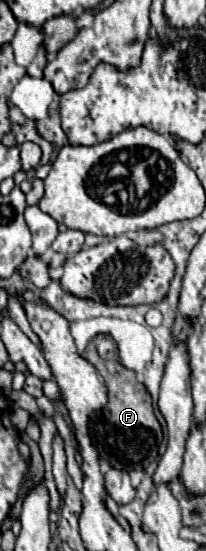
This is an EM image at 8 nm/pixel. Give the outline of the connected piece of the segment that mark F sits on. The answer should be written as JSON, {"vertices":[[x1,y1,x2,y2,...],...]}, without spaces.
{"vertices":[[93,340,85,352,81,354,85,360,89,360,97,372,103,376,105,384,109,384,109,402,105,408,93,412,89,416,89,438,95,444,95,448,99,450,99,460,107,462,111,468,117,470,145,470,151,462,155,462,157,454,159,454,159,446,163,442,163,432,161,432,161,424,157,422,155,414,153,414,153,404,151,404,151,396,145,390,145,386,141,382,135,384,135,372,127,370,121,366,117,354,113,354,109,360,101,358,97,352,97,342]]}

